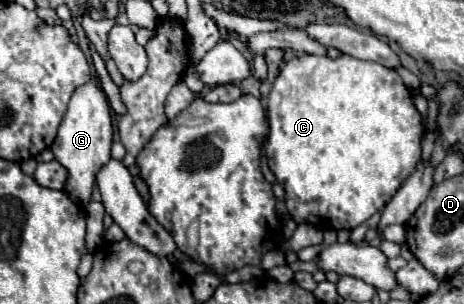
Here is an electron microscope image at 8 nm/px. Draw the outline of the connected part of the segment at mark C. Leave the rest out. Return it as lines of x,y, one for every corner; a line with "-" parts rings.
304,54
304,56
294,56
292,60
284,62
280,68
280,74
272,82
272,90
268,94
268,122
270,122
270,136
266,144
266,158
268,166
278,178
278,182
286,190
286,208
294,216
298,224
306,222
318,228
332,228
332,230
352,230
360,224
364,224
372,214
380,212
386,202
392,198
392,194
400,188
400,182
412,172
412,166
420,160
420,140
424,134
424,118
416,110
412,92
404,86
402,78
398,76
396,70
390,70
386,66
380,66
378,62
368,62
368,60
358,60
354,56
340,56
340,58
328,58
328,56
314,56
314,54

